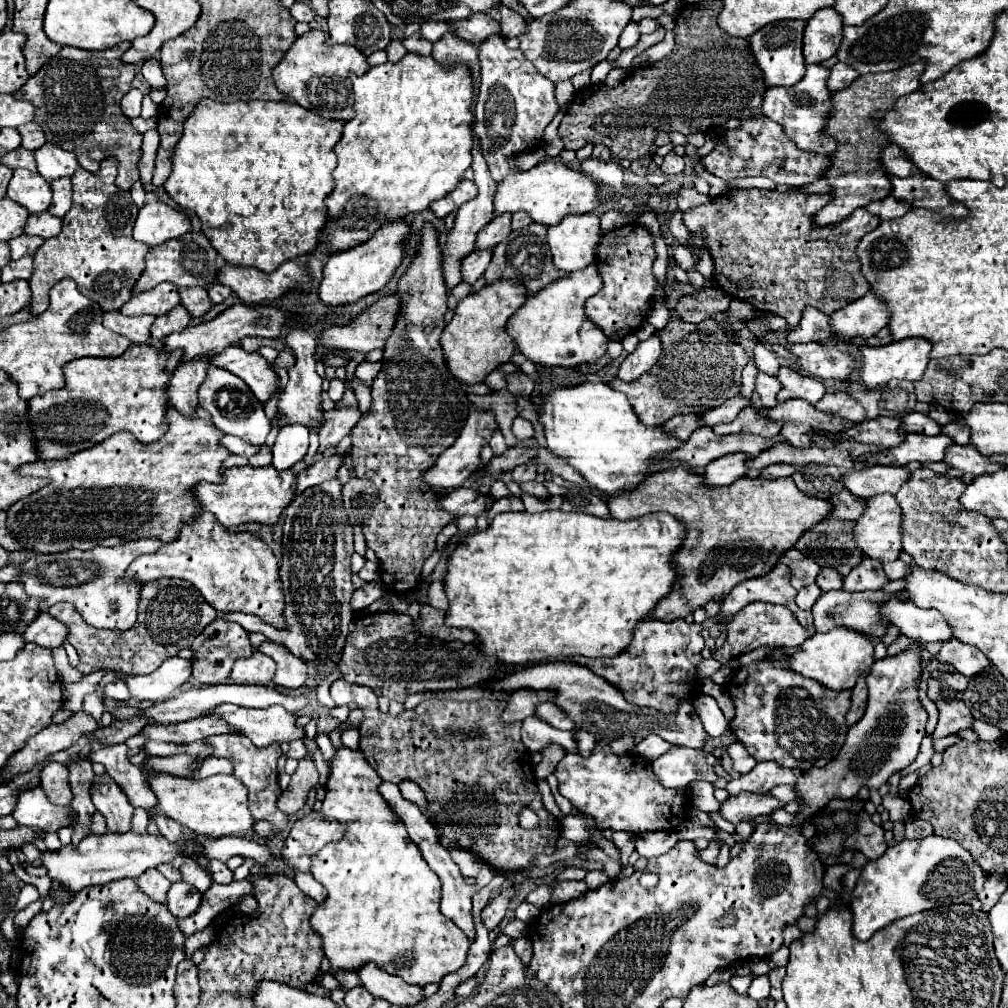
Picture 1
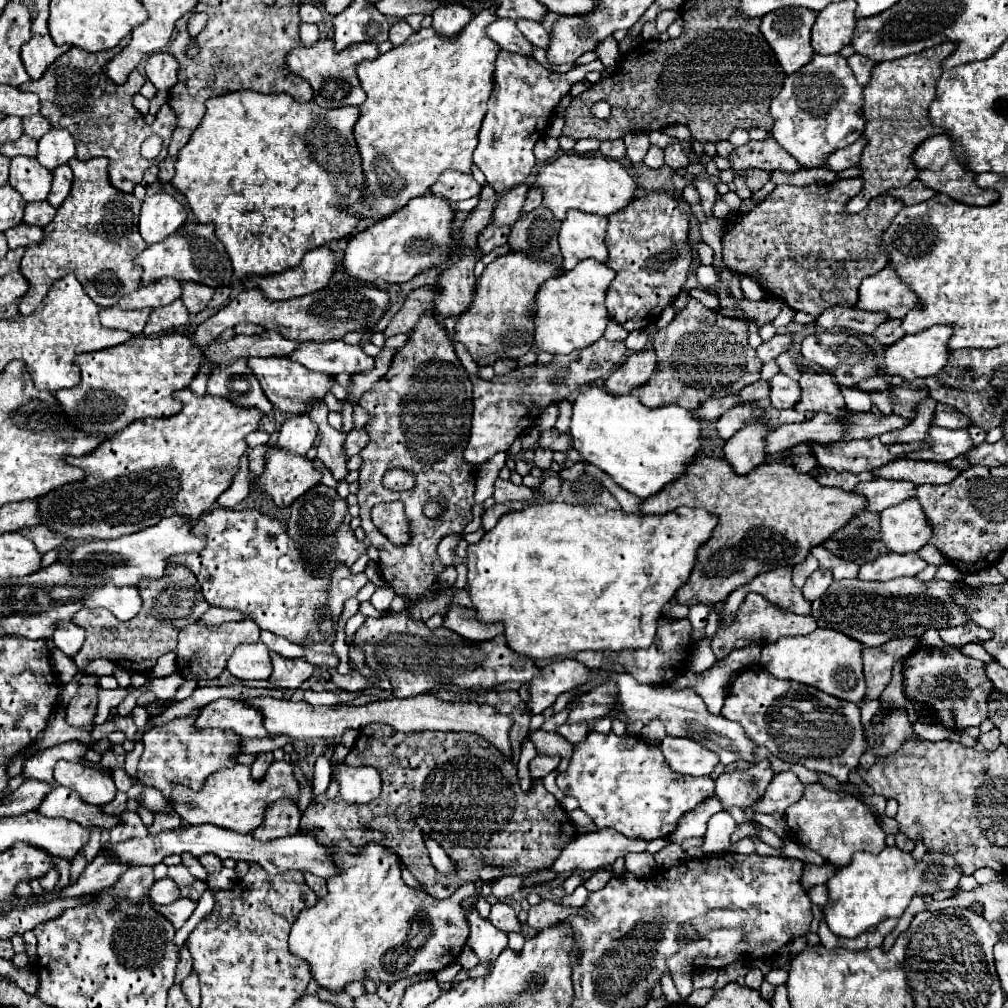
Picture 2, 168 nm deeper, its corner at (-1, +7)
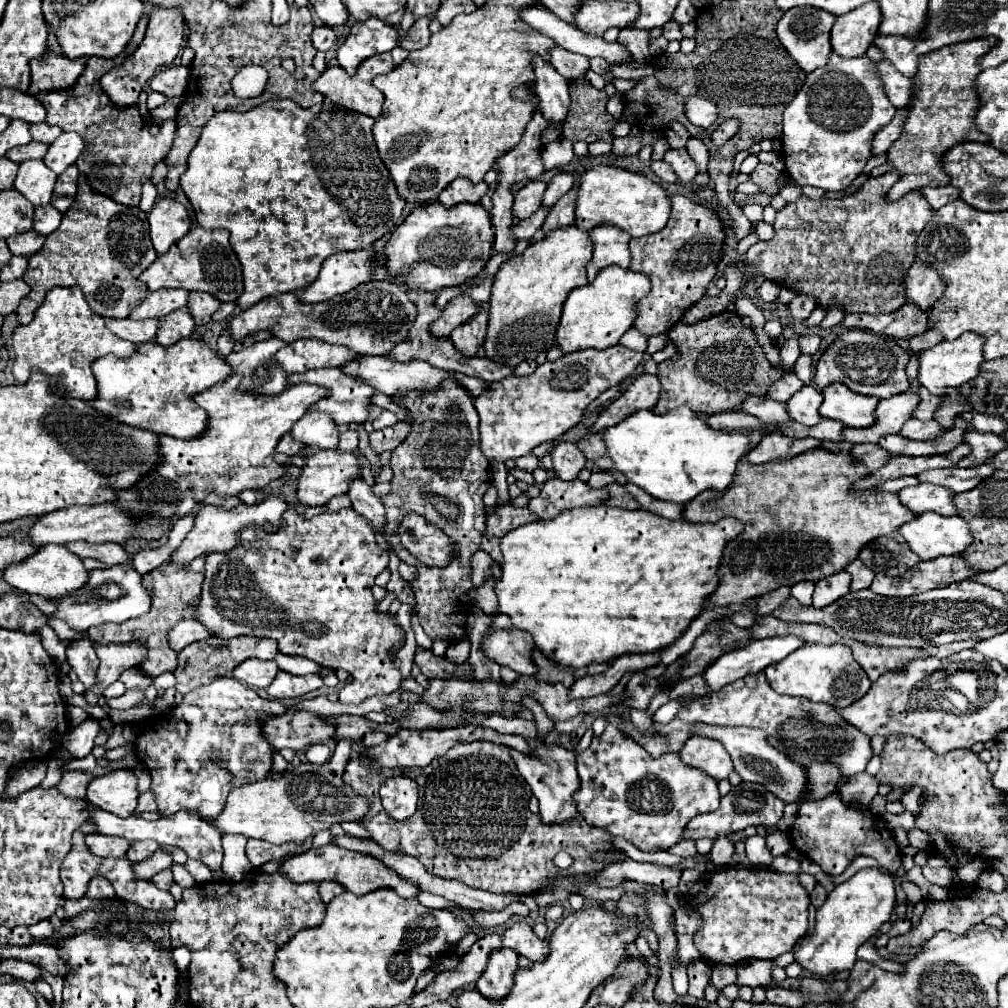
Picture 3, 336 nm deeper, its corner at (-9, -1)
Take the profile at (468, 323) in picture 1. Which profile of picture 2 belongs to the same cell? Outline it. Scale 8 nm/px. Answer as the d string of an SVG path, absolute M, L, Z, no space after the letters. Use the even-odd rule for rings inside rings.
M510 251L490 265L486 265L482 277L476 283L474 303L466 313L458 317L454 339L464 343L478 365L494 365L498 359L520 359L534 347L534 313L536 293L540 285L564 273L564 269L550 267L550 263L538 263L522 251Z

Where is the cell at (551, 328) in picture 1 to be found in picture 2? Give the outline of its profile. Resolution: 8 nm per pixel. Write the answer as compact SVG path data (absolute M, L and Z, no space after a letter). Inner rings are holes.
M584 259L572 271L548 279L540 287L536 301L536 315L534 315L536 349L562 355L574 349L588 347L594 341L598 341L604 335L606 325L610 321L610 313L606 311L604 299L614 277L616 271L610 269L606 263Z

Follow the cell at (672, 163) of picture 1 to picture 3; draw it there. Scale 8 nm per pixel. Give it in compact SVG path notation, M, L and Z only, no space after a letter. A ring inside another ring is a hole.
M668 149L664 155L664 161L672 165L680 183L692 183L694 177L698 175L696 163L692 161L692 157L688 155L686 149Z

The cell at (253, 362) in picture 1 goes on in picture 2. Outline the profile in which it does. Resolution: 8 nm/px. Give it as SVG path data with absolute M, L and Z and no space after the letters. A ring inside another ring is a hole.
M252 357L248 359L250 369L254 371L254 375L258 377L266 397L270 399L270 403L280 409L282 413L294 413L294 415L302 415L302 411L306 411L306 407L310 407L310 403L314 403L314 399L324 401L326 393L332 389L332 379L334 375L322 375L316 371L306 369L300 363L294 363L286 357Z

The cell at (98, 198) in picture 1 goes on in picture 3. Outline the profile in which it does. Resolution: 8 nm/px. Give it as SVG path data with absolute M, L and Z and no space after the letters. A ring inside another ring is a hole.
M88 179L78 185L78 197L62 217L58 231L46 237L44 249L30 257L24 281L32 287L30 295L18 305L18 321L30 323L34 311L44 303L52 287L78 285L94 313L100 317L122 319L144 301L148 287L138 279L140 273L156 261L158 253L152 247L148 217L140 207L120 205L108 195L90 187Z

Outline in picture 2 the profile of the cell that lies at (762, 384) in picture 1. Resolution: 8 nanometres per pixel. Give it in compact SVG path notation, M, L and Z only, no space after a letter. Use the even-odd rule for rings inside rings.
M778 373L772 377L772 389L770 389L770 401L776 409L792 409L794 403L798 403L798 397L802 389L798 387L798 381Z

